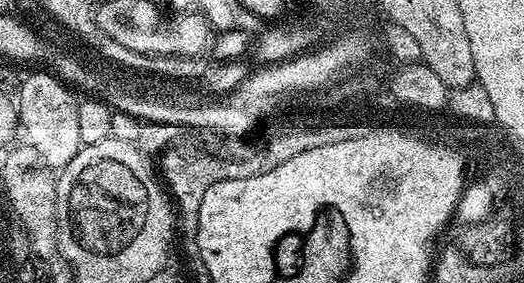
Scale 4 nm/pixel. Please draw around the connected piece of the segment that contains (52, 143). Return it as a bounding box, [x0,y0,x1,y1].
[17,74,84,169]

